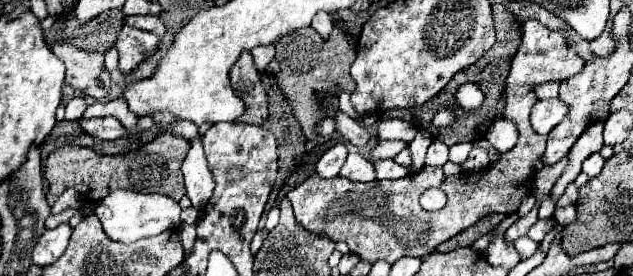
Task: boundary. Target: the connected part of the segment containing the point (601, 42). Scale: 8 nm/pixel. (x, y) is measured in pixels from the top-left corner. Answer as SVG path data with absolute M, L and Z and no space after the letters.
M613 17L609 19L605 31L603 31L595 41L591 41L591 51L593 51L597 57L609 57L609 53L617 47L617 41L613 41L613 27L611 27L611 21L613 21Z

